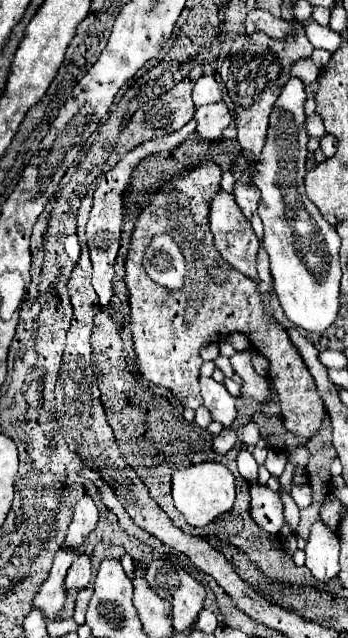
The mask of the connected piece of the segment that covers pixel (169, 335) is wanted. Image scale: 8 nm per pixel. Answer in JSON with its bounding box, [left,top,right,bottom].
[125,160,325,440]

